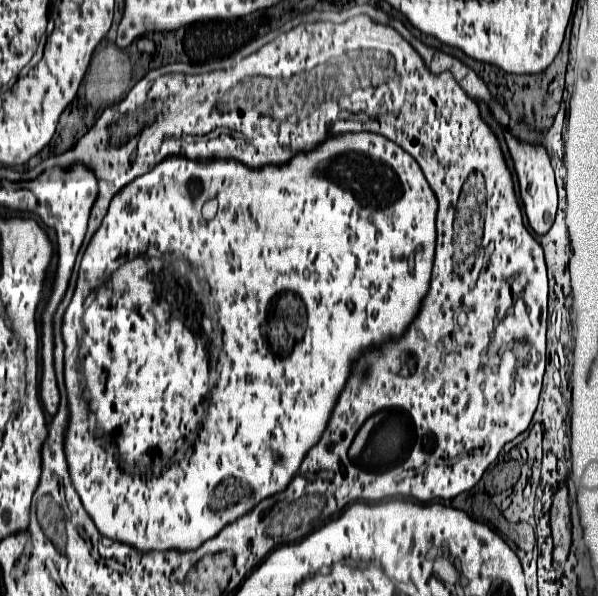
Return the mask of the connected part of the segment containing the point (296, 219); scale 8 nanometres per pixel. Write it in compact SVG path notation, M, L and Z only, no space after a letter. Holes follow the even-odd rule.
M375 133L331 135L323 143L317 143L311 151L295 153L283 165L263 165L257 169L247 167L237 159L215 159L215 157L189 159L183 155L169 155L151 171L135 177L129 185L125 185L111 199L111 205L107 209L107 215L103 217L101 227L95 231L84 252L73 299L65 311L61 327L65 344L64 379L69 406L69 424L65 433L64 451L73 487L79 493L81 503L89 517L93 519L99 533L103 533L103 537L107 539L125 543L141 553L147 551L187 553L195 551L199 545L213 539L225 525L247 515L263 499L285 491L293 481L295 473L299 471L303 457L323 437L331 413L339 401L339 395L343 393L351 369L359 361L359 357L371 353L375 347L381 347L381 343L401 339L409 325L419 315L421 303L429 293L431 285L431 269L437 239L435 217L437 217L437 197L431 191L427 179L423 177L423 171L419 169L417 161L407 151L399 149L399 145ZM213 195L219 201L219 211L211 221L205 221L201 217L201 207ZM143 243L147 245L147 253L141 253ZM194 264L197 264L201 273L207 277L211 285L211 297L215 299L215 303L209 297L207 281L197 275ZM221 349L223 361L219 361L221 375L219 379L215 367ZM106 441L113 447L113 451L106 452L104 449ZM193 447L195 453L187 457L187 453ZM119 461L131 467L135 475L123 473Z

